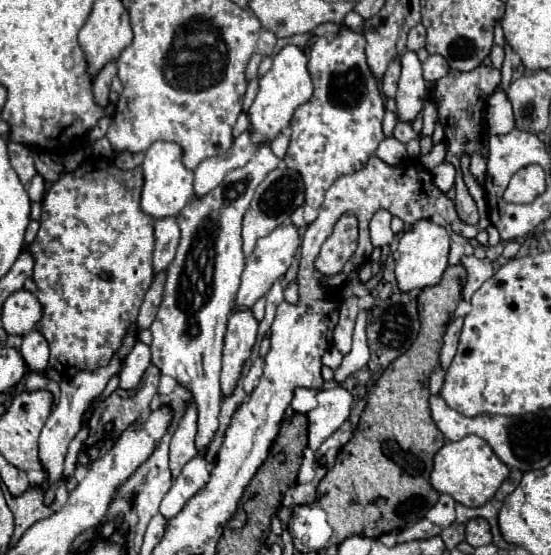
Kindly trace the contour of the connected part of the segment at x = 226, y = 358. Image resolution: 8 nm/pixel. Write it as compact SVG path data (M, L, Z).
M233 312L229 318L225 346L223 346L223 370L221 370L221 394L231 396L239 378L245 360L251 356L251 350L257 340L257 320L249 312Z

